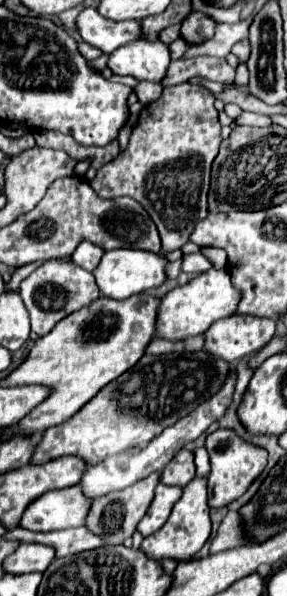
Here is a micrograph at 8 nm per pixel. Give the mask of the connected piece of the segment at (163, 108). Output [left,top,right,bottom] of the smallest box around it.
[90,82,222,252]

